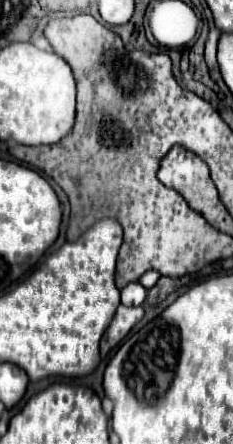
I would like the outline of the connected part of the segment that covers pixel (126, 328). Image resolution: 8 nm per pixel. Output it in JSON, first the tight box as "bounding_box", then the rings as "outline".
{"bounding_box":[100,304,144,358],"outline":[[[122,304],[118,306],[114,320],[108,326],[108,330],[104,332],[102,342],[100,342],[100,354],[102,354],[102,358],[106,358],[108,352],[118,346],[118,342],[142,320],[142,316],[144,316],[144,308],[142,306],[138,306],[138,308],[136,306],[128,308],[128,306],[122,306]]]}

